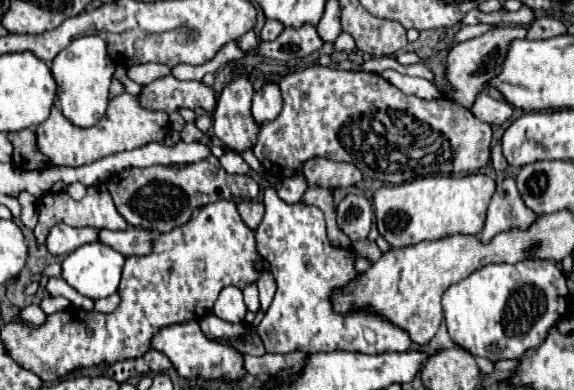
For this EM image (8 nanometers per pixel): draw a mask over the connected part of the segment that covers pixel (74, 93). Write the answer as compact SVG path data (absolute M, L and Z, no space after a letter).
M100 35L78 37L52 59L50 69L58 85L58 101L64 117L68 117L76 127L96 125L106 111L108 87L116 71L114 61L108 57L106 41Z

